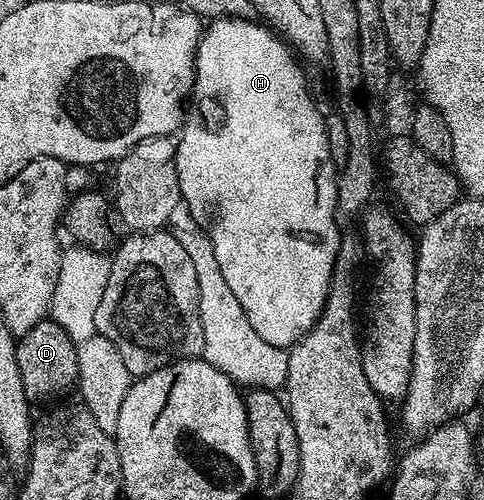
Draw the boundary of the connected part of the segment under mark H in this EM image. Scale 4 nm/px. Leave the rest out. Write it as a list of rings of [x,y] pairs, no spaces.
[[[221,16],[218,20],[209,21],[198,43],[198,56],[194,60],[194,91],[182,122],[180,135],[176,140],[178,149],[175,160],[181,203],[186,204],[188,210],[192,210],[192,218],[196,218],[199,229],[205,232],[206,237],[212,242],[216,250],[216,262],[220,266],[220,274],[224,274],[224,282],[228,282],[228,290],[236,294],[236,299],[243,307],[248,316],[248,323],[256,330],[256,334],[260,334],[260,338],[264,338],[264,342],[268,342],[273,348],[287,350],[293,348],[294,343],[304,334],[308,334],[308,330],[312,330],[319,314],[322,313],[330,289],[330,280],[334,277],[334,263],[338,257],[340,243],[339,221],[336,219],[338,177],[336,165],[332,162],[332,154],[328,150],[326,116],[314,105],[314,100],[310,97],[310,88],[306,85],[306,76],[302,73],[297,59],[299,60],[299,57],[291,51],[287,41],[271,31],[265,23],[236,20],[233,16]]]

